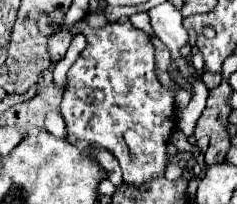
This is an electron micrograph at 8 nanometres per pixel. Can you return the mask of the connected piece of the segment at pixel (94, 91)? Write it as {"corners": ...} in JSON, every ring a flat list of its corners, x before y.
{"corners":[[77,22,71,26,59,24,59,30,75,30,85,34,87,46,79,54,77,62,67,72,67,88,61,102,61,114,67,124,69,138,85,144,85,146,101,146,107,148,121,164,123,180,129,186,141,186,149,180,165,176,165,168,169,162,167,144,171,130,175,128,175,106,173,92,165,90,155,76,155,58,153,44,143,30,137,30,131,22,107,24,105,28,89,28,87,22]]}

